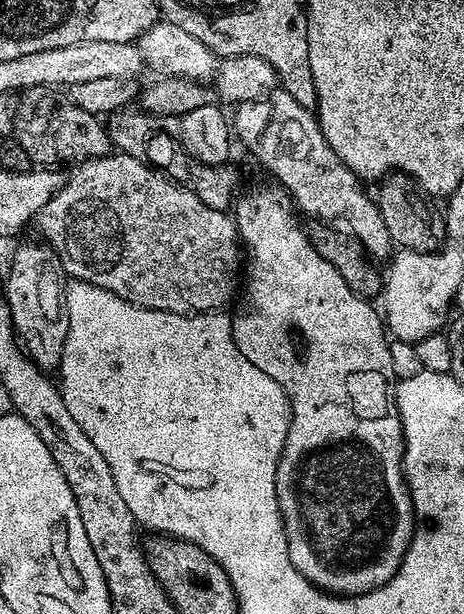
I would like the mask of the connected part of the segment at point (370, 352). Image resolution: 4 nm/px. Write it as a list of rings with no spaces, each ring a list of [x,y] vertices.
[[[275,182],[260,184],[252,188],[244,197],[241,195],[234,204],[234,219],[236,231],[246,245],[246,268],[248,281],[243,281],[242,296],[244,292],[244,312],[235,313],[232,316],[232,337],[262,370],[262,374],[270,374],[273,384],[279,384],[281,392],[286,394],[292,411],[290,430],[286,434],[286,442],[282,446],[282,454],[276,471],[276,493],[278,494],[278,506],[282,514],[282,522],[286,530],[286,546],[290,550],[290,562],[309,580],[315,588],[319,588],[325,594],[334,596],[361,596],[370,590],[380,588],[398,570],[398,566],[404,560],[408,545],[412,542],[412,530],[414,527],[414,513],[412,511],[412,499],[408,493],[408,483],[404,481],[404,431],[400,425],[400,415],[396,405],[396,385],[398,383],[392,365],[392,355],[388,349],[390,340],[386,335],[386,325],[381,313],[371,308],[369,301],[350,290],[346,286],[346,278],[338,274],[338,270],[312,245],[311,235],[300,225],[301,217],[294,207],[294,201],[288,195],[288,191],[281,188]]]

